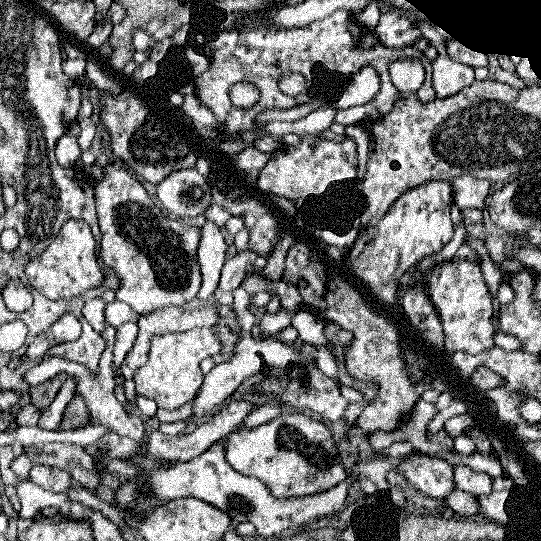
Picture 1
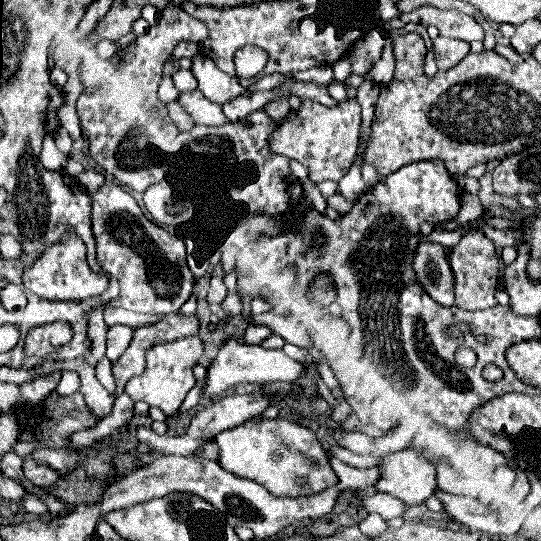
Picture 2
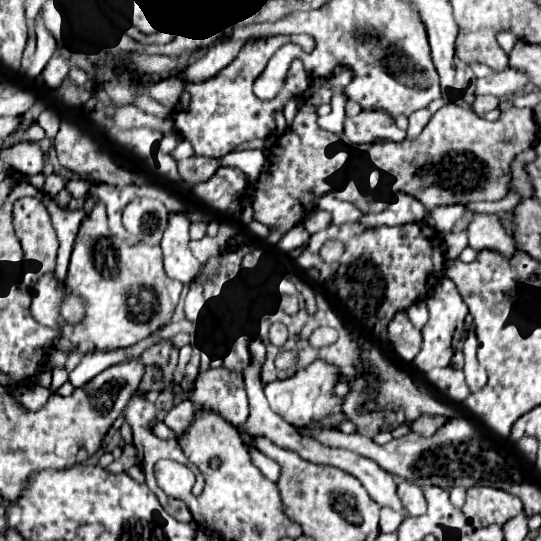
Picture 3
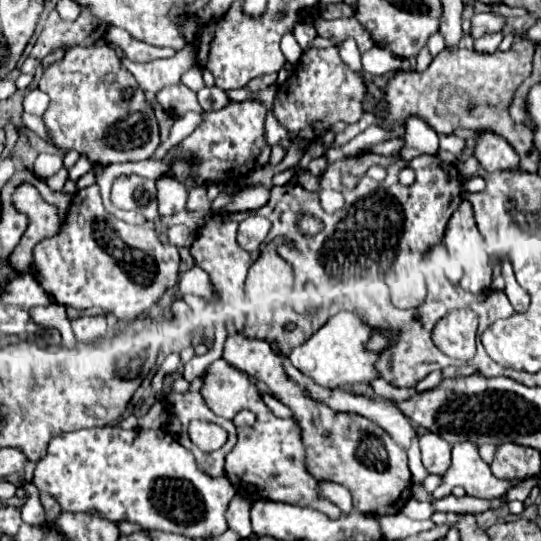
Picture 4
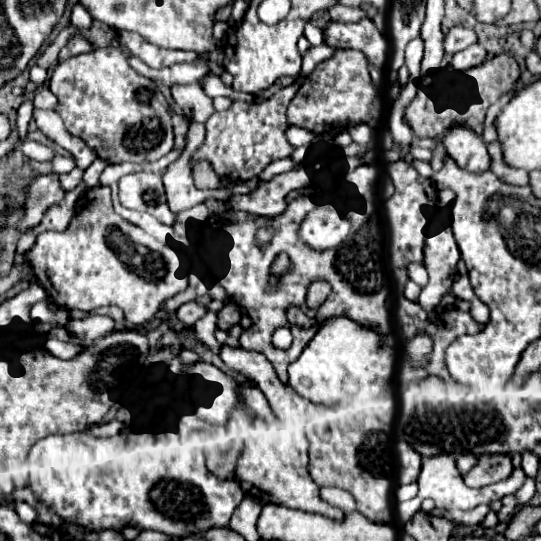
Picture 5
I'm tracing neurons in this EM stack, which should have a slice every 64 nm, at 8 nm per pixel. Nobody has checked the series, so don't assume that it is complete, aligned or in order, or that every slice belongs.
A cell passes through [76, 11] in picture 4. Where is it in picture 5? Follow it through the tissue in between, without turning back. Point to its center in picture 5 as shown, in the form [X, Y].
[81, 20]

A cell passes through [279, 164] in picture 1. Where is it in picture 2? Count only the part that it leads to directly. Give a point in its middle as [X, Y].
[325, 139]

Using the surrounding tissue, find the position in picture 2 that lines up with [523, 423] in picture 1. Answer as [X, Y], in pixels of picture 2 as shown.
[532, 385]

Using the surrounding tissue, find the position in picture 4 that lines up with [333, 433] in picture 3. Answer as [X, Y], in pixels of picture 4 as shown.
[359, 388]

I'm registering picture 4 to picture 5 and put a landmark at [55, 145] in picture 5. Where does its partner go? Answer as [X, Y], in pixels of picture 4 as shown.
[44, 144]

